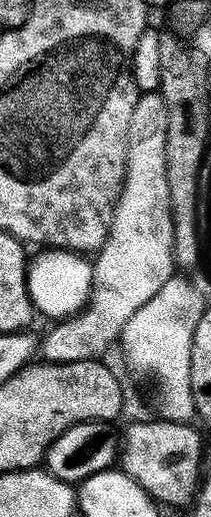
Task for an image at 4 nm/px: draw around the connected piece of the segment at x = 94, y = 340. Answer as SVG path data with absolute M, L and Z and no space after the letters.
M159 91L141 93L135 105L128 137L127 176L116 202L111 220L111 232L93 261L92 291L88 304L78 313L61 321L39 343L38 350L45 362L81 362L101 359L106 348L119 339L124 324L142 304L146 304L175 273L173 260L173 214L170 208L170 188L166 179L166 132L169 130L167 106Z

